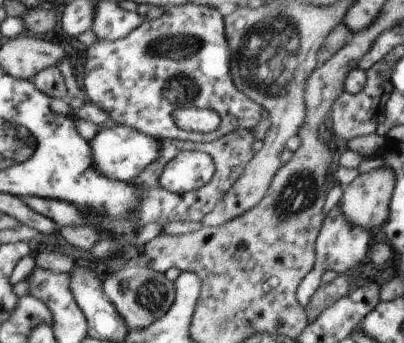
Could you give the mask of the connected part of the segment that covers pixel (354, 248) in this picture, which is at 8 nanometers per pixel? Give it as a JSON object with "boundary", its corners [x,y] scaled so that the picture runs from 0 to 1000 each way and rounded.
{"boundary":[[[842,583],[807,624],[804,653],[797,659],[792,685],[782,700],[782,761],[777,764],[775,781],[767,784],[767,799],[762,799],[740,834],[735,863],[748,892],[762,892],[767,886],[767,863],[782,851],[782,840],[787,840],[795,819],[795,799],[802,799],[807,790],[851,799],[906,735],[906,717],[911,717],[911,676],[906,676],[906,665],[876,659],[876,653],[856,644],[856,636],[842,618],[842,601],[837,595],[842,595]]]}

